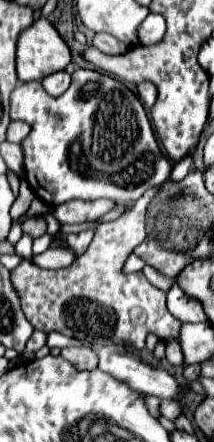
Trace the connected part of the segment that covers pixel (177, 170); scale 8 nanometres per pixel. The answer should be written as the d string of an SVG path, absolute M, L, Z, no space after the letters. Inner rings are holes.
M188 155L179 163L175 163L175 167L173 167L173 171L171 171L171 175L169 175L167 181L179 181L179 179L185 179L187 173L191 171L191 165L193 165L193 158L191 155Z

